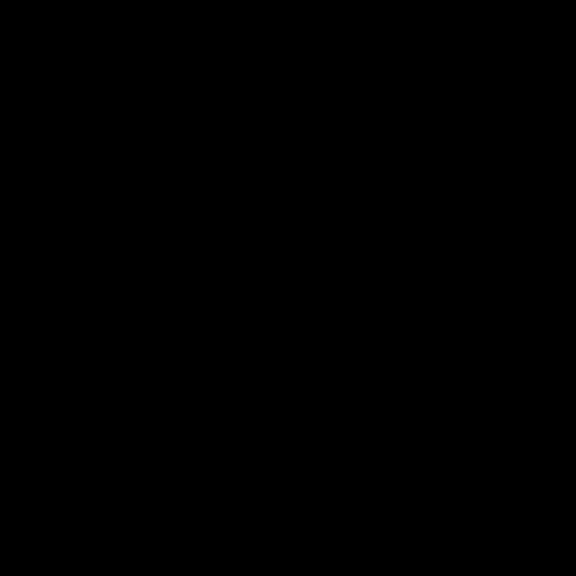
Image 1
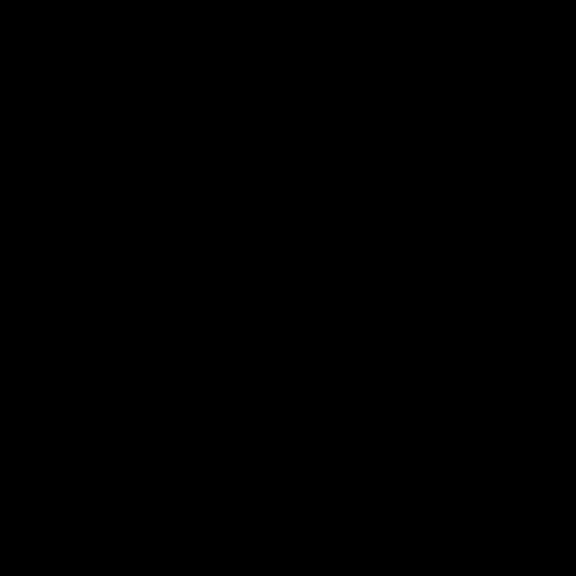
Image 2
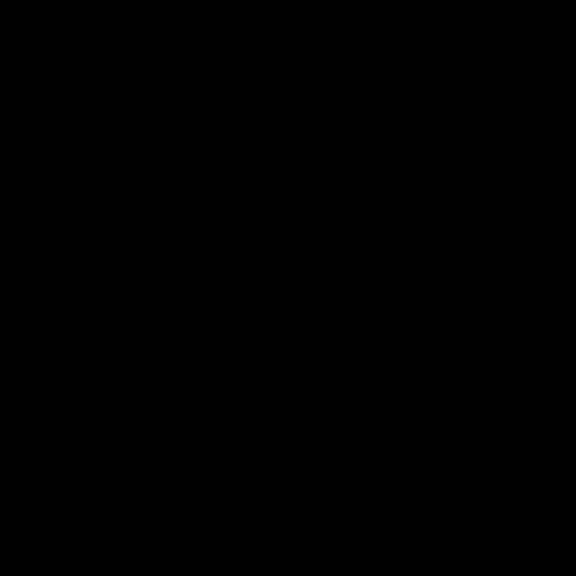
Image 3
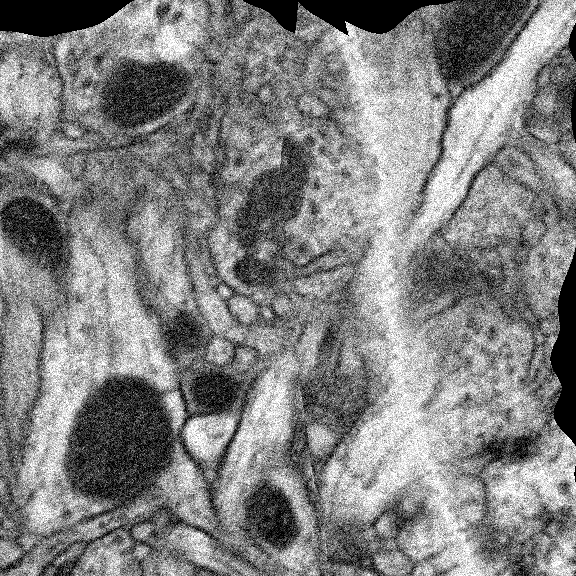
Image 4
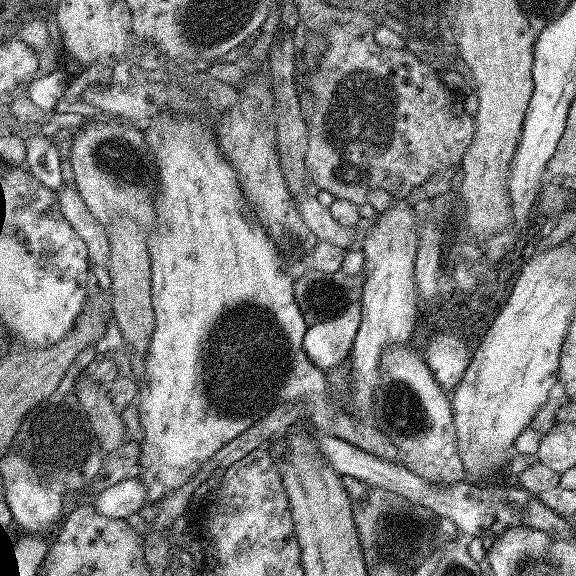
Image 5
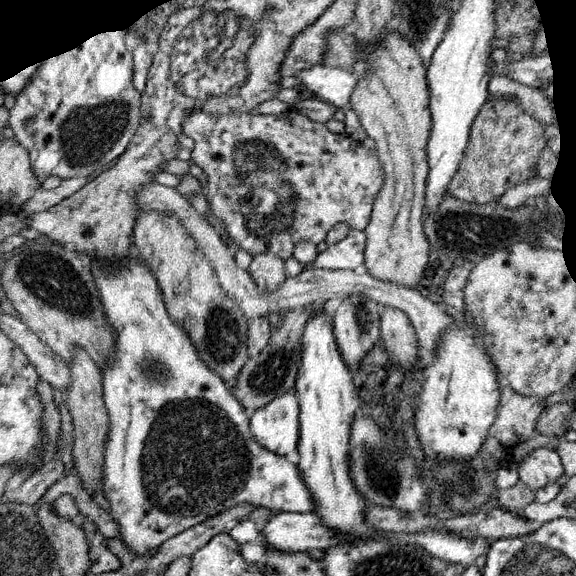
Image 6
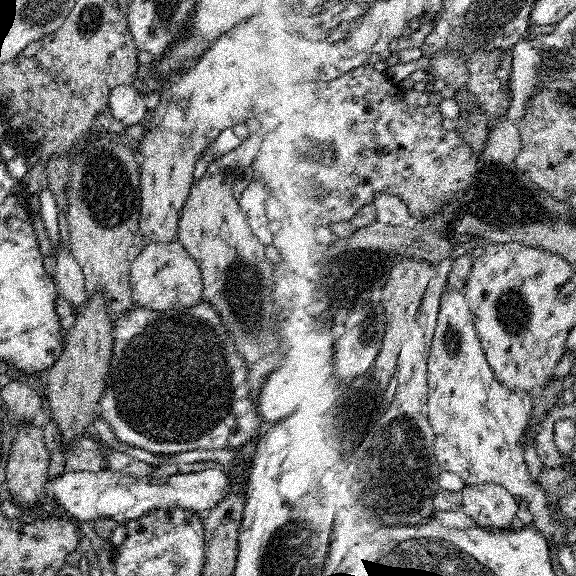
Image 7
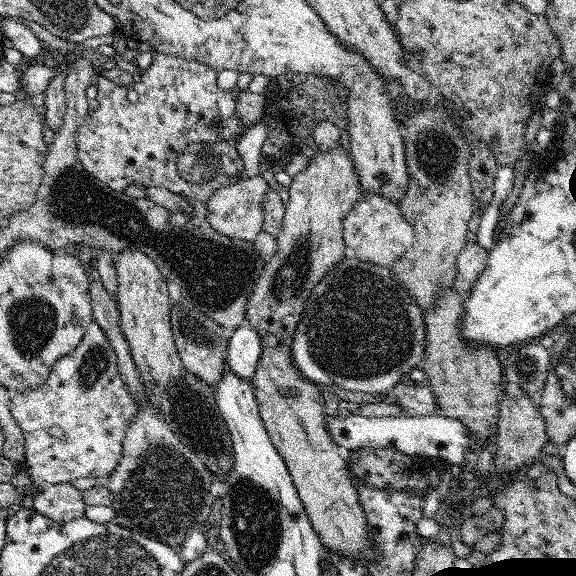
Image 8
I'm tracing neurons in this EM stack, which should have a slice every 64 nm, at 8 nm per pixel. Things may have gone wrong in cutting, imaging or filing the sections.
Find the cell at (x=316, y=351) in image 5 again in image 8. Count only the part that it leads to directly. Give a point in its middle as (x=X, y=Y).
(x=243, y=349)

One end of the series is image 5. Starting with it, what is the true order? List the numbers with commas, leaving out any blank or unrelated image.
5, 4, 6, 7, 8

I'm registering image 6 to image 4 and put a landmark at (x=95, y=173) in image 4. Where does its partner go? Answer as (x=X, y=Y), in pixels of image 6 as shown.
(x=85, y=208)

